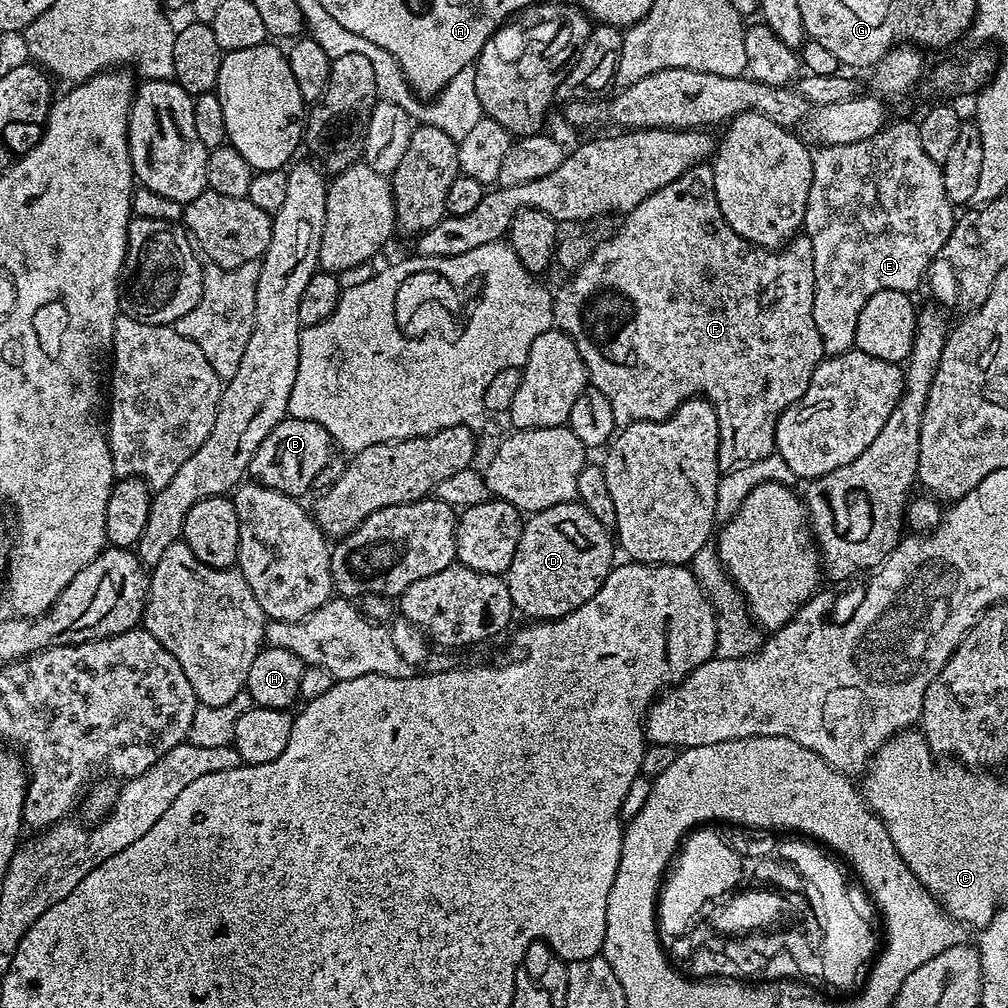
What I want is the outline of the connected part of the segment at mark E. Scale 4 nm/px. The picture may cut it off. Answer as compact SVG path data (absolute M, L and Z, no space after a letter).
M908 120L890 122L878 134L870 138L862 138L862 142L850 142L842 146L820 146L815 149L812 157L812 181L810 182L810 198L806 202L804 215L803 235L810 238L810 246L814 250L814 326L818 326L818 338L822 338L822 350L825 357L846 354L856 348L856 327L858 314L862 314L862 306L878 294L878 290L898 290L909 294L915 293L915 288L921 287L925 279L928 265L940 252L942 245L950 238L952 228L956 225L957 213L954 205L948 200L946 189L943 186L941 165L935 164L922 150L922 138L919 127Z

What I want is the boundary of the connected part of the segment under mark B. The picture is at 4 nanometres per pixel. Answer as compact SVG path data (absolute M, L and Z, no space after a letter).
M285 418L262 440L262 446L254 450L247 475L266 488L273 488L287 496L304 498L308 487L315 485L319 472L333 459L332 448L332 437L322 426L318 426L318 422Z

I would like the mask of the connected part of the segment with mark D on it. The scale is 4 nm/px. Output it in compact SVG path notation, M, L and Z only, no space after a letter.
M579 502L570 504L555 504L541 512L533 512L524 521L522 538L518 538L518 550L514 550L514 562L510 562L506 573L512 607L532 622L545 620L557 620L574 610L578 610L606 582L606 578L612 572L614 559L612 560L612 548L614 552L613 533L605 527L590 510L586 510Z

